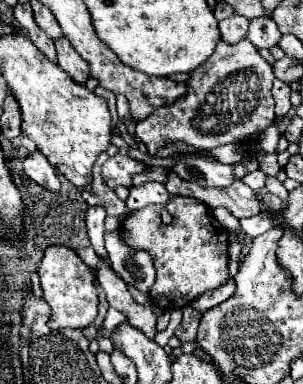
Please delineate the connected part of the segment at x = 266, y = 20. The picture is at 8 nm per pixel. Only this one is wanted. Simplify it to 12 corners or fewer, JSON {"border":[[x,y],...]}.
{"border":[[271,17],[251,19],[247,39],[257,47],[277,45],[281,33]]}

